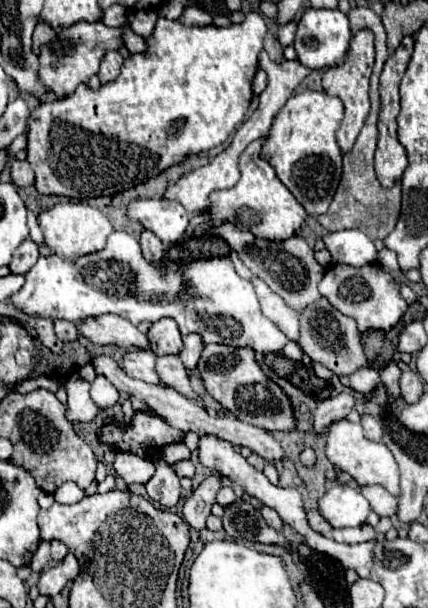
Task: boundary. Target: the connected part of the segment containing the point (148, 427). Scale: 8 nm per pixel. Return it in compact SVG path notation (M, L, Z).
M134 414L130 426L104 426L102 428L102 442L114 444L122 452L136 452L144 454L144 448L150 446L154 450L160 450L162 446L170 442L178 442L184 438L182 430L176 430L168 426L158 416L148 414Z

